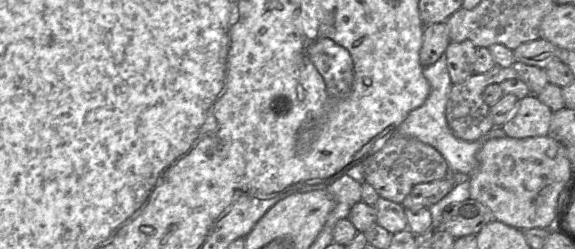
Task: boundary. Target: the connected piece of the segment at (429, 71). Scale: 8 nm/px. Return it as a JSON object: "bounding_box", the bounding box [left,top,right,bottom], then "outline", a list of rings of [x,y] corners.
{"bounding_box":[396,54,508,175],"outline":[[[443,54],[434,64],[423,68],[423,75],[430,85],[430,92],[425,102],[412,110],[405,120],[398,126],[396,132],[403,136],[415,138],[435,148],[446,160],[451,174],[471,175],[477,167],[477,154],[483,144],[494,138],[508,137],[501,127],[493,127],[475,141],[463,141],[453,135],[448,127],[445,108],[452,87],[448,73],[446,57]]]}

